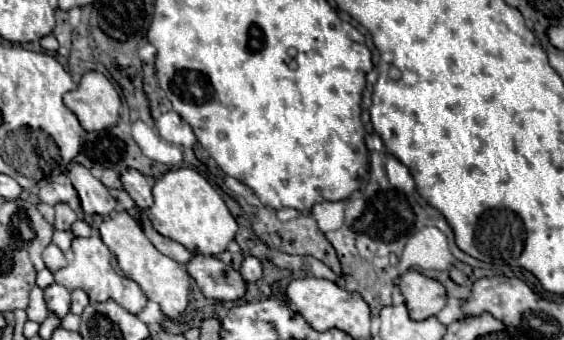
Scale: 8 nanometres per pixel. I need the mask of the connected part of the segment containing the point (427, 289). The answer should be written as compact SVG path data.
M407 271L401 277L399 289L405 295L409 315L415 321L437 315L447 305L447 289L439 281L425 277L419 271Z

